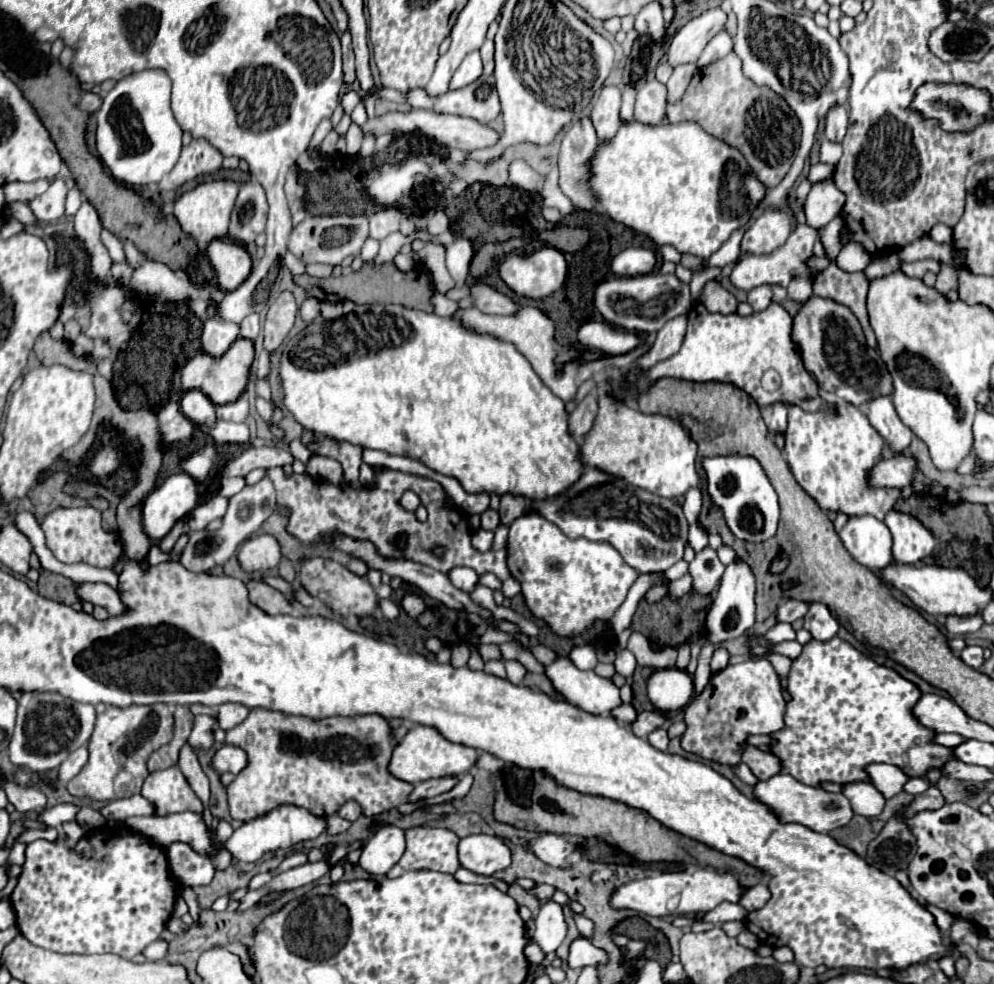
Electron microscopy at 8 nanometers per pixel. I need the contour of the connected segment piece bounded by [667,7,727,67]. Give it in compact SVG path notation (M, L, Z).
M719 7L705 11L699 17L693 17L671 39L671 45L667 51L667 63L675 67L677 63L697 61L707 41L711 41L711 37L725 27L725 19L727 15Z

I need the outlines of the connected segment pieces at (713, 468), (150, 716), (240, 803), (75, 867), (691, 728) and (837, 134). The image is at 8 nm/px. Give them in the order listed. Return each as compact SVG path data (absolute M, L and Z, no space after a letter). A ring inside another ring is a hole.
M707 457L701 463L707 479L707 495L723 511L729 531L743 541L765 541L775 535L779 503L773 485L753 457Z
M165 703L155 705L133 705L127 709L107 707L97 715L95 733L89 741L89 761L77 777L67 783L67 791L77 799L95 799L95 801L113 801L119 797L129 797L139 793L141 783L147 777L147 759L153 751L167 745L173 739L173 713ZM129 773L133 777L135 791L121 791L117 787L117 777Z
M251 709L247 719L237 727L227 731L225 743L241 747L249 755L247 769L239 773L229 787L225 787L229 813L237 821L251 821L263 813L275 809L275 805L299 805L317 817L329 817L341 809L349 799L357 801L367 817L379 817L403 801L407 801L413 785L399 781L387 773L387 761L391 757L391 727L379 715L355 715L355 717L329 717L329 719L309 719L285 713L275 713L267 709Z
M113 829L113 835L91 831L87 839L79 841L75 851L69 851L61 841L49 843L37 839L27 845L25 857L11 903L23 937L37 947L55 953L115 953L131 959L161 935L163 925L173 913L177 883L169 875L165 849L153 843L149 845L141 835L127 829Z
M767 659L727 665L723 671L711 675L705 691L685 707L687 731L681 737L681 747L703 759L737 765L741 761L741 743L745 743L747 735L783 729L783 709L785 699L781 695L779 675Z
M833 105L825 117L825 133L829 141L843 141L845 131L847 131L847 121L849 121L849 111L845 105Z

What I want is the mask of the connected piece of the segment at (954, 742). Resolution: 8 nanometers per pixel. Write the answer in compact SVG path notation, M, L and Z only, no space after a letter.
M941 733L935 737L935 743L941 743L941 745L947 745L947 747L957 747L961 743L965 743L967 739L963 735L957 735L957 733Z

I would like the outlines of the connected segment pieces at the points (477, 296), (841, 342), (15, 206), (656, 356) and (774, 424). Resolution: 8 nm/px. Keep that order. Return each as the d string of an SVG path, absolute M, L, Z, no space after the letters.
M483 283L471 285L469 293L473 297L473 305L483 313L511 315L511 313L515 313L519 309L507 295L501 295L495 289L491 289L489 285L483 285Z
M813 295L793 317L793 341L803 353L803 363L807 371L813 373L819 387L833 393L837 399L861 407L875 397L893 393L893 379L885 363L879 353L867 345L863 329L845 305Z
M21 201L11 203L11 205L9 205L9 213L11 213L11 217L15 217L15 219L17 219L19 223L23 223L23 225L37 221L37 217L35 217L33 211L31 211L31 207L29 207L27 203L21 203Z
M685 315L667 321L663 325L663 329L657 333L653 349L647 355L643 355L637 361L637 365L643 365L643 369L647 369L647 365L655 365L655 361L661 361L663 357L671 357L671 353L677 353L679 345L683 343L685 329L687 329L687 317Z
M775 403L773 415L771 415L771 421L769 421L767 429L769 429L769 433L773 437L785 435L785 429L787 429L787 407L783 403Z

